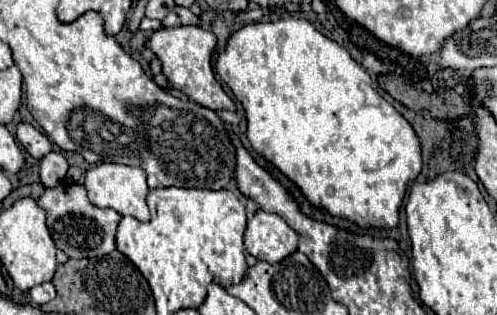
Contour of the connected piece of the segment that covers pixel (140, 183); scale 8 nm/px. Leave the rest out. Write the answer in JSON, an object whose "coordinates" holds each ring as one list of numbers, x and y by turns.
{"coordinates":[[97,164,85,172,85,188,89,192,89,200,95,206,113,208,121,216,129,214,141,222,149,222,149,210,145,204,145,196,149,192,149,188,147,188,145,180,147,180,147,176,141,168,131,168,131,166,123,166,123,164]]}

